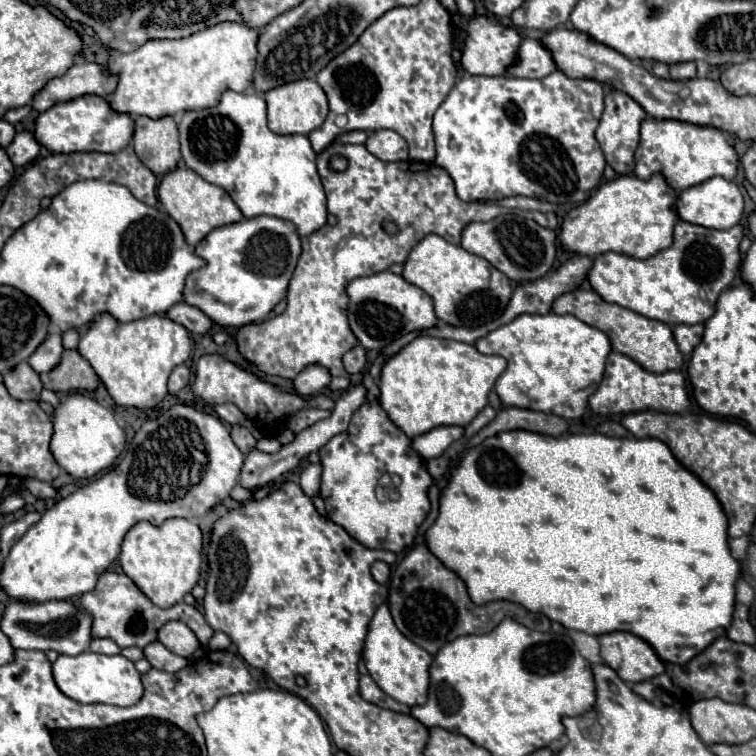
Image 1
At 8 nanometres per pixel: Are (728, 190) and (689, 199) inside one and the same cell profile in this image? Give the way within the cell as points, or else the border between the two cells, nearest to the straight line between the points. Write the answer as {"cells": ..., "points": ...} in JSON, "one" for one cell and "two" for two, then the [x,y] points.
{"cells":"one","points":[[709,192]]}

